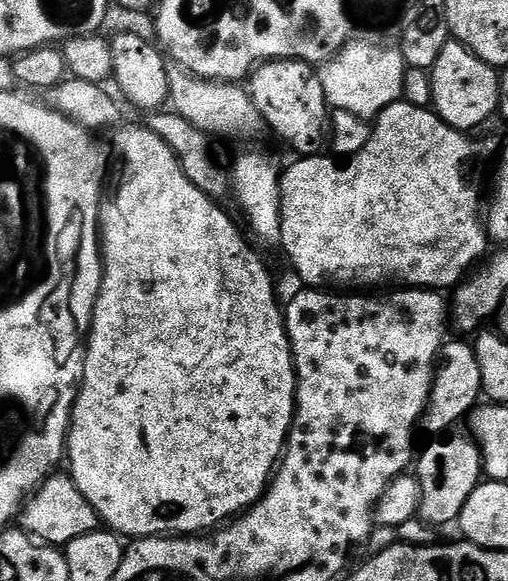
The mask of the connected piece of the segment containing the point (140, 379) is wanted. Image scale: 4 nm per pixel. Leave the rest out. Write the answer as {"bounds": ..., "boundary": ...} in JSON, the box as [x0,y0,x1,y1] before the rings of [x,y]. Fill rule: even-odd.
{"bounds":[68,126,298,540],"boundary":[[[123,126],[117,132],[114,139],[114,147],[118,150],[120,158],[126,162],[126,168],[122,171],[122,176],[118,179],[118,188],[114,191],[114,199],[107,198],[100,208],[100,242],[102,244],[102,288],[98,294],[98,300],[94,306],[94,317],[90,320],[90,330],[88,338],[84,343],[84,358],[82,360],[82,381],[78,389],[78,395],[74,399],[74,411],[70,415],[70,429],[68,432],[68,463],[70,468],[68,474],[73,479],[74,484],[84,493],[88,505],[99,517],[99,520],[109,530],[119,536],[127,537],[131,540],[145,539],[147,537],[194,537],[199,533],[209,532],[219,525],[239,516],[244,511],[250,510],[255,503],[262,500],[270,480],[281,460],[282,452],[286,449],[286,439],[290,435],[290,426],[294,420],[294,398],[298,388],[298,373],[294,370],[294,354],[290,348],[290,338],[286,332],[286,320],[284,318],[284,307],[278,304],[278,295],[274,292],[274,279],[270,276],[270,271],[266,268],[266,263],[250,248],[248,240],[242,236],[242,231],[230,220],[230,215],[222,206],[215,202],[210,196],[196,189],[188,177],[184,177],[184,169],[180,169],[177,157],[172,153],[172,149],[156,133],[150,131],[149,126],[126,127]]]}

